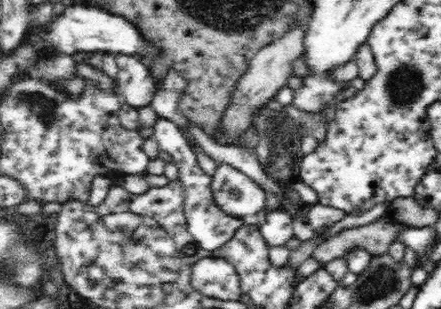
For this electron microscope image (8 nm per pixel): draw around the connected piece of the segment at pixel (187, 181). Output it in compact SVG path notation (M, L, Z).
M158 118L153 125L153 139L157 142L160 152L166 156L178 169L178 179L184 189L183 209L189 233L203 249L214 250L220 248L227 240L248 222L246 219L236 219L215 203L210 183L212 177L205 174L199 166L197 155L193 153L189 143L180 128L173 122Z

